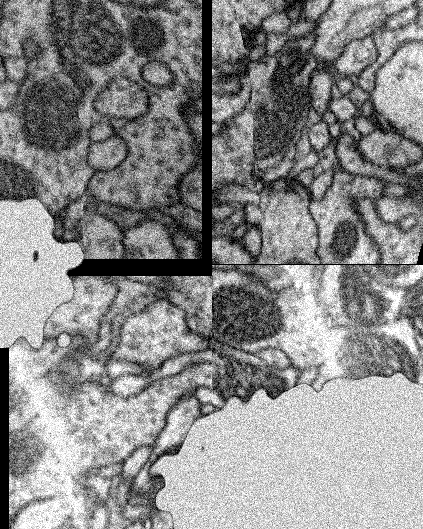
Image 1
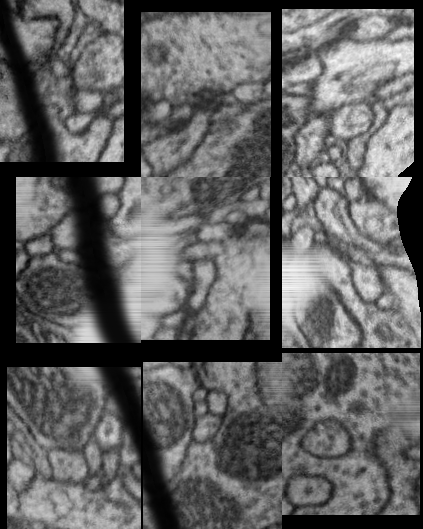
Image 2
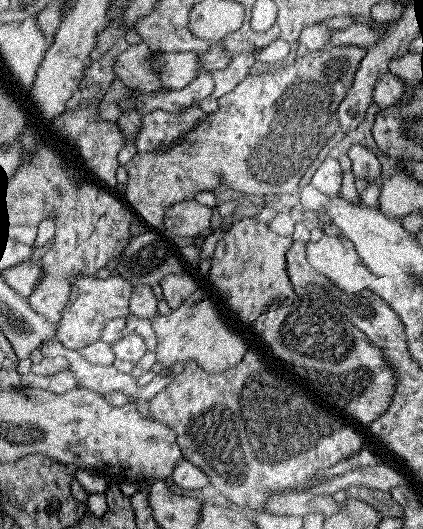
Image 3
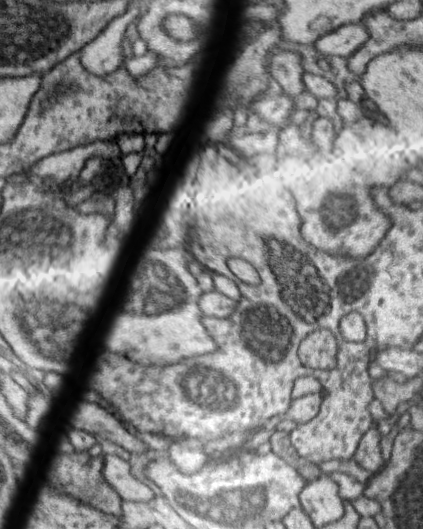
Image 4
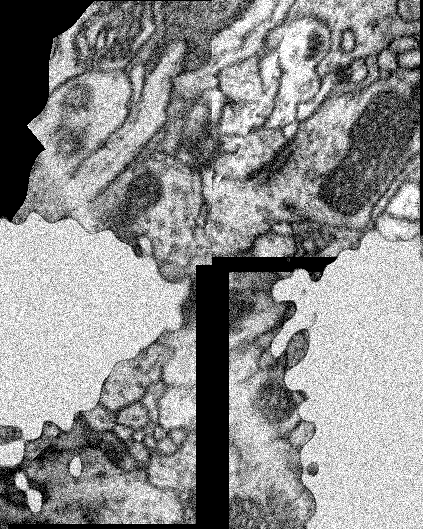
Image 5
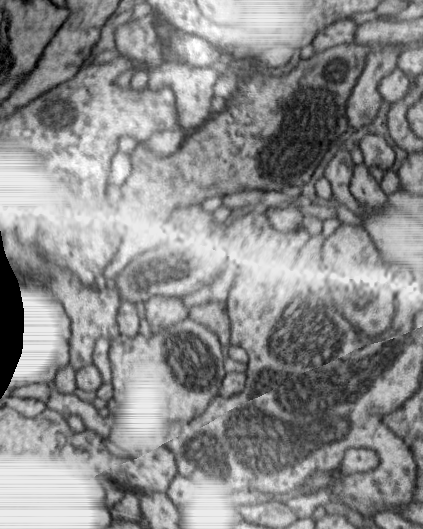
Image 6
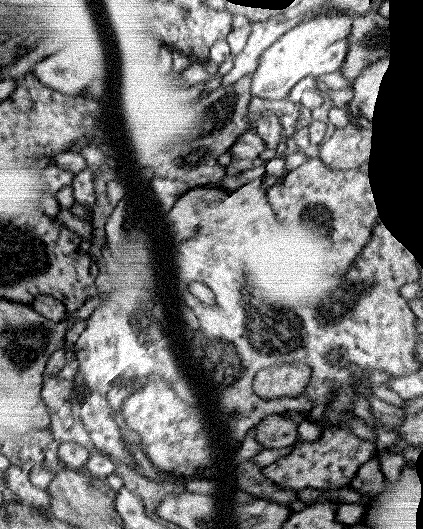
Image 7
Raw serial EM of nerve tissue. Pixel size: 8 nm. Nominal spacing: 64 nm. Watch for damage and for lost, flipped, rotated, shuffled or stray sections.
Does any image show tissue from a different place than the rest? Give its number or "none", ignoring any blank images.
none

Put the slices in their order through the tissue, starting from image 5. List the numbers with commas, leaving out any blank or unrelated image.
5, 3, 6, 2, 1, 4, 7

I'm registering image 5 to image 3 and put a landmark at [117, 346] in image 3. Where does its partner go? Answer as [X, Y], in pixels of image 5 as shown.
[119, 415]

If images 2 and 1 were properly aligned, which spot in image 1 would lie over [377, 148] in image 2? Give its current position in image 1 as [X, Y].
[386, 75]

